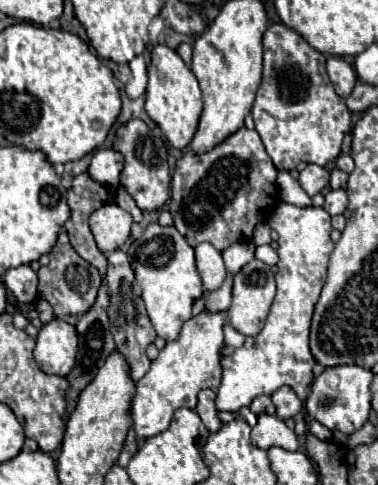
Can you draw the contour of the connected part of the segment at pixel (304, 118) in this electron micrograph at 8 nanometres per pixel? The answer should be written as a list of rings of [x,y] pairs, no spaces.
[[[273,23],[263,35],[263,83],[257,91],[257,99],[251,109],[255,129],[263,139],[263,145],[279,171],[291,171],[301,161],[327,165],[333,163],[341,153],[343,135],[351,129],[353,115],[347,109],[343,97],[339,97],[325,71],[327,57],[307,45],[307,41],[283,23]]]

